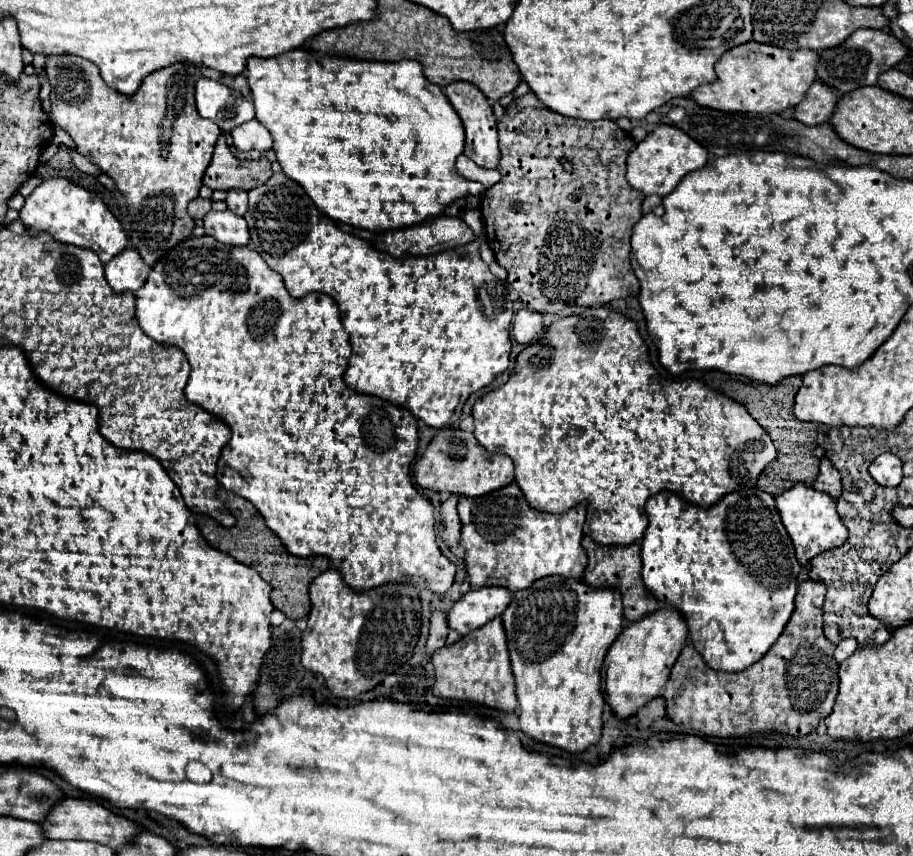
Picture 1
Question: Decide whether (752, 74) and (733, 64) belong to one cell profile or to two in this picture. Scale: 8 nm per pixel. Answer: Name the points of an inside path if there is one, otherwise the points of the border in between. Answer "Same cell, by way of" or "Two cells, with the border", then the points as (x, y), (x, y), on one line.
Same cell, by way of (743, 65)

